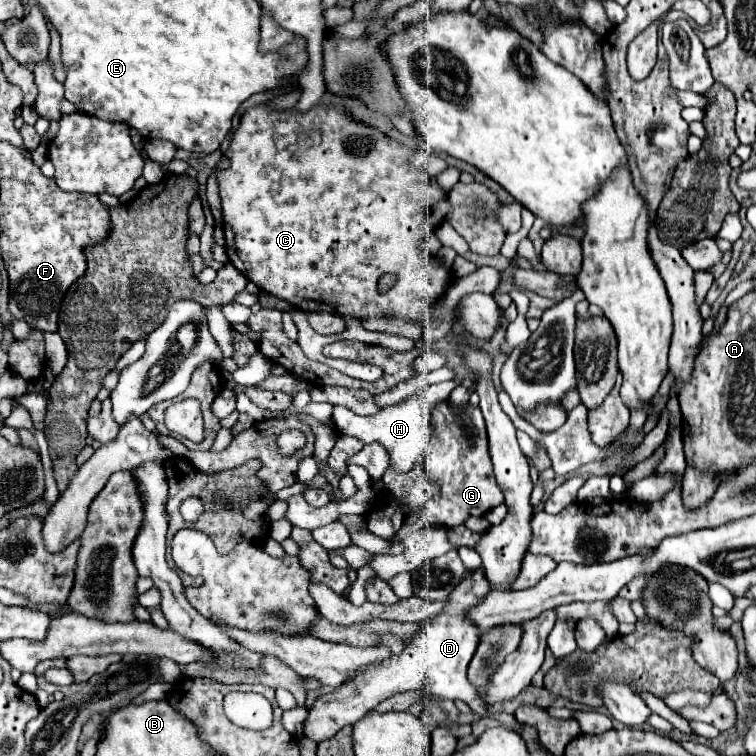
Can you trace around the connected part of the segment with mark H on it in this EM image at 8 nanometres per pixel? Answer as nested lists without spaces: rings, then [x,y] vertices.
[[[409,398],[409,400],[403,400],[395,406],[387,406],[385,410],[381,410],[379,414],[375,416],[361,416],[361,414],[355,414],[353,410],[349,410],[347,406],[343,404],[335,404],[333,406],[333,420],[335,420],[335,426],[341,434],[347,434],[347,436],[355,436],[359,440],[363,440],[365,444],[369,442],[381,442],[389,456],[391,456],[391,466],[395,466],[399,472],[407,472],[411,470],[413,462],[421,456],[421,452],[425,450],[427,442],[429,442],[429,428],[427,428],[427,422],[425,422],[425,416],[427,416],[427,410],[423,410],[417,402],[417,398]]]

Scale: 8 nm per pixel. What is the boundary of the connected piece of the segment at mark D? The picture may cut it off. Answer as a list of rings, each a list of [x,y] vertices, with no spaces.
[[[477,568],[471,576],[467,576],[453,592],[451,602],[445,608],[445,612],[433,620],[429,620],[419,638],[415,638],[407,648],[403,648],[401,654],[391,654],[391,658],[371,664],[371,668],[363,668],[359,676],[353,676],[343,684],[343,688],[337,688],[329,694],[323,694],[315,700],[315,704],[309,708],[309,716],[303,724],[303,734],[311,738],[313,742],[323,742],[335,736],[343,726],[355,724],[361,720],[371,708],[375,708],[379,702],[391,698],[393,694],[407,692],[407,690],[423,690],[427,694],[439,696],[439,698],[451,698],[451,700],[463,700],[469,704],[469,708],[479,714],[497,720],[499,724],[511,728],[517,732],[517,720],[507,712],[491,712],[489,708],[483,708],[479,704],[479,696],[475,688],[467,680],[467,664],[471,662],[471,656],[477,648],[481,630],[471,624],[465,618],[465,610],[469,606],[475,606],[487,592],[491,590],[489,580],[483,576],[483,572]]]

